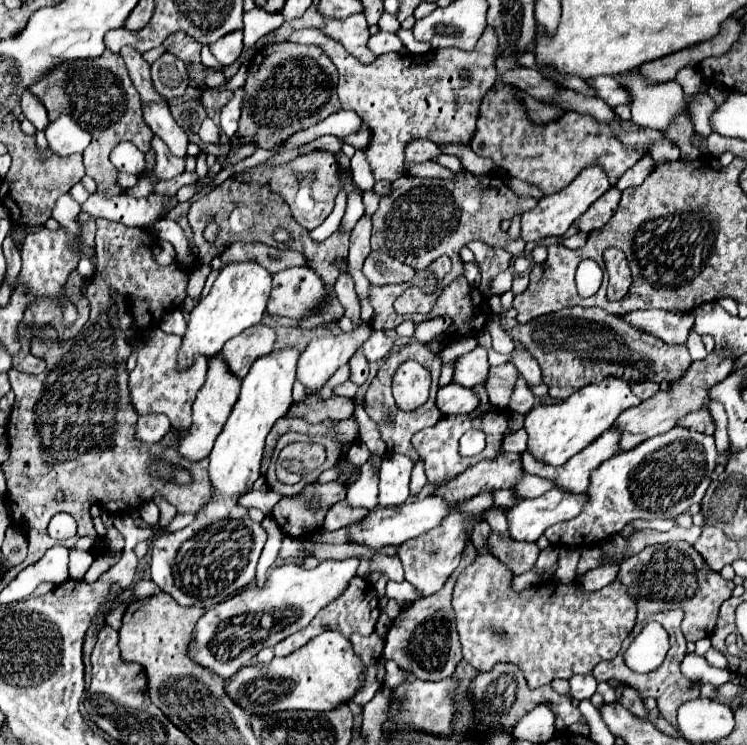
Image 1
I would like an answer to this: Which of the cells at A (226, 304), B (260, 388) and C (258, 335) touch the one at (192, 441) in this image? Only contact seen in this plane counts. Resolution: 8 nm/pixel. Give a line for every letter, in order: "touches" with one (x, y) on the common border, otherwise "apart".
A: touches (214, 355)
B: touches (228, 417)
C: touches (228, 366)

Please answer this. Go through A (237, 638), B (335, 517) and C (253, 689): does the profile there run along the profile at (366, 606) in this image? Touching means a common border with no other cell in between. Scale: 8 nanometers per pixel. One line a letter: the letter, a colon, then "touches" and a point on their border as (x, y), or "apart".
A: touches (316, 615)
B: apart
C: touches (313, 638)

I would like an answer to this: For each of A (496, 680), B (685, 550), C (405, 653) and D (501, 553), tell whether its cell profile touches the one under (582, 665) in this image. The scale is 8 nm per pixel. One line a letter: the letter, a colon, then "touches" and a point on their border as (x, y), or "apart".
A: touches (519, 669)
B: touches (630, 596)
C: touches (453, 610)
D: touches (502, 562)

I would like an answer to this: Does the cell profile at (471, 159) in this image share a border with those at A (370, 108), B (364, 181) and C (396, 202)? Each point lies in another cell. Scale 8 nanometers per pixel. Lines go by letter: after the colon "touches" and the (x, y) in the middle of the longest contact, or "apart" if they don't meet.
A: touches (453, 144)
B: apart
C: touches (478, 176)

